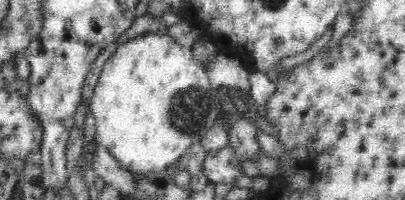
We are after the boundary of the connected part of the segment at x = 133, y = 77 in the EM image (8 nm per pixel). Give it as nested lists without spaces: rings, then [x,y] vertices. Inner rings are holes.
[[[166,31],[164,33],[144,33],[119,45],[114,54],[105,62],[99,82],[89,102],[90,110],[96,120],[95,140],[110,151],[121,167],[135,173],[166,171],[172,164],[175,164],[194,143],[201,142],[206,129],[217,121],[221,105],[221,102],[214,96],[213,87],[206,75],[203,62],[194,60],[191,50],[176,42]]]

